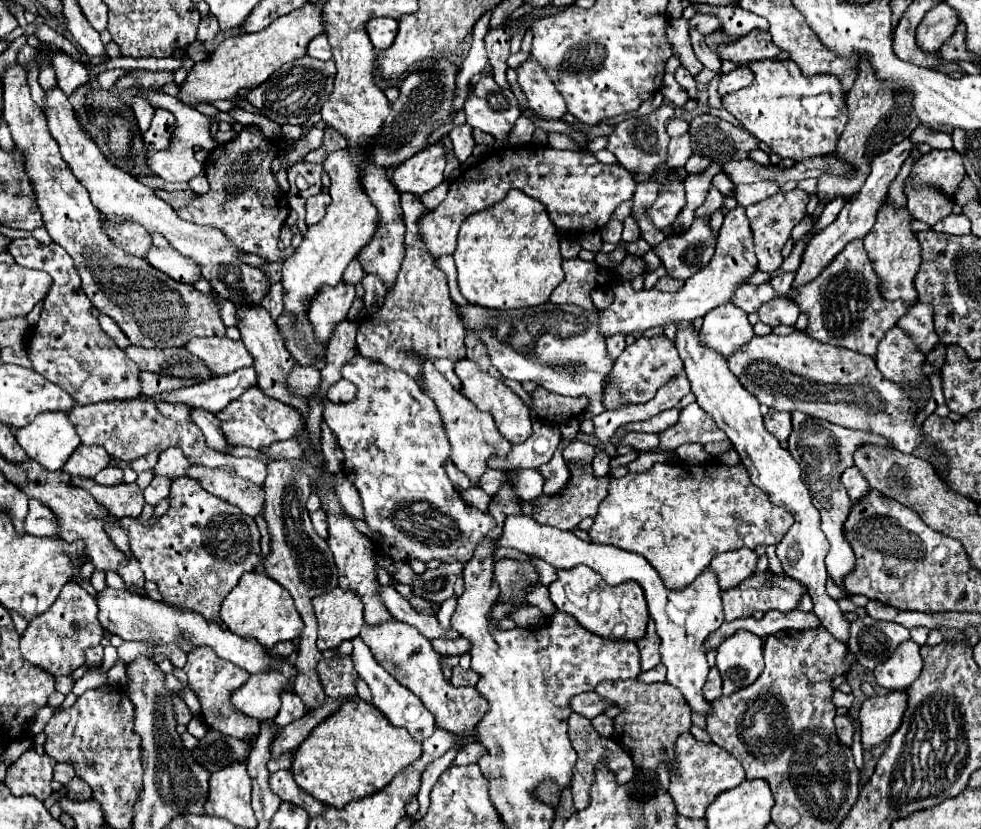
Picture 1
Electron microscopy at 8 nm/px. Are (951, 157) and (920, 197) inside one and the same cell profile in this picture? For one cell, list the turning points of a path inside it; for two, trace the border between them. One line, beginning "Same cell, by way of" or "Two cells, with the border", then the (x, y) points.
Two cells, with the border (912, 184), (913, 186), (934, 186), (936, 189), (941, 190), (942, 193), (946, 193), (946, 195), (950, 197), (952, 201), (954, 201)

